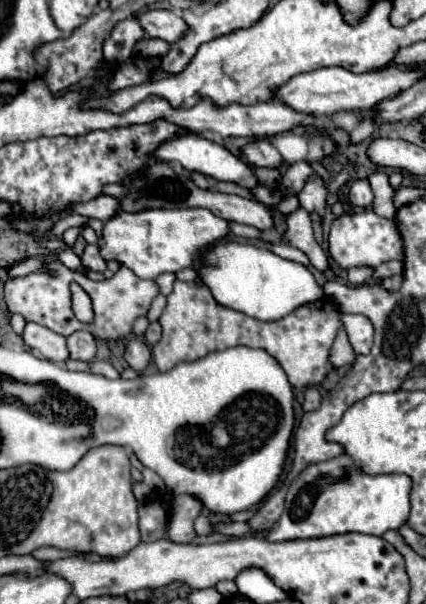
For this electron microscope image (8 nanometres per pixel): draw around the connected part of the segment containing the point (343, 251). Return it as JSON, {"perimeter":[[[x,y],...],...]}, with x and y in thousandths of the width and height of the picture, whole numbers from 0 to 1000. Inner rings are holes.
{"perimeter":[[[838,348],[824,354],[796,358],[777,371],[772,417],[800,444],[890,440],[894,434],[908,434],[908,430],[941,430],[946,427],[946,404],[941,404],[927,364],[894,361],[876,348]]]}

